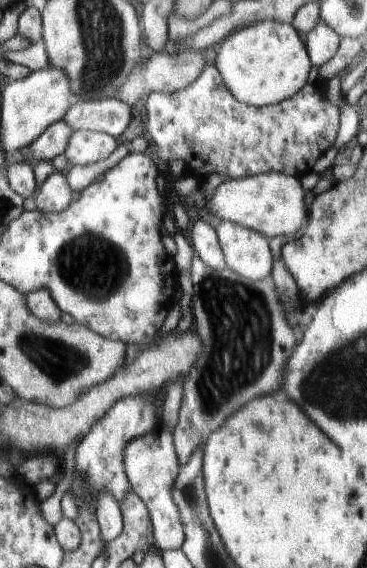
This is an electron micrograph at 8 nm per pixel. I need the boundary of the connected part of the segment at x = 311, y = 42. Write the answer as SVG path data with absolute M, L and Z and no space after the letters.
M319 21L305 38L312 63L316 66L322 66L335 57L336 49L339 49L338 41L342 39L322 21Z

